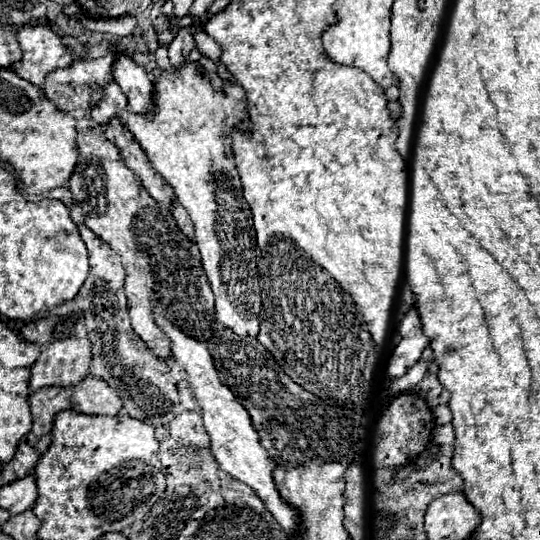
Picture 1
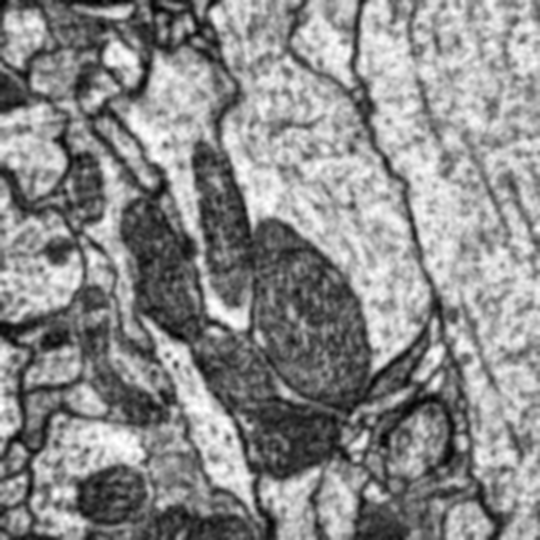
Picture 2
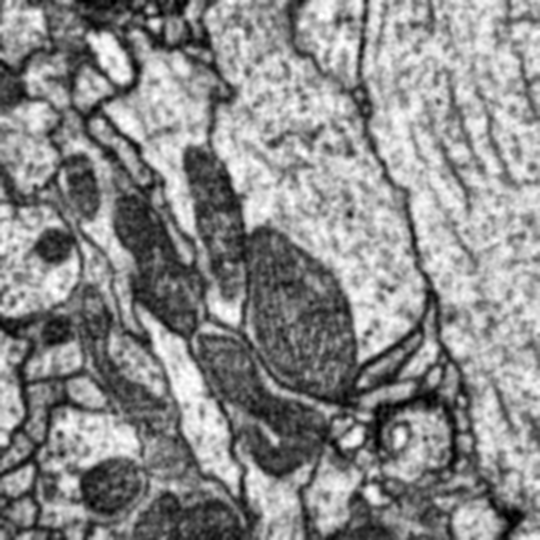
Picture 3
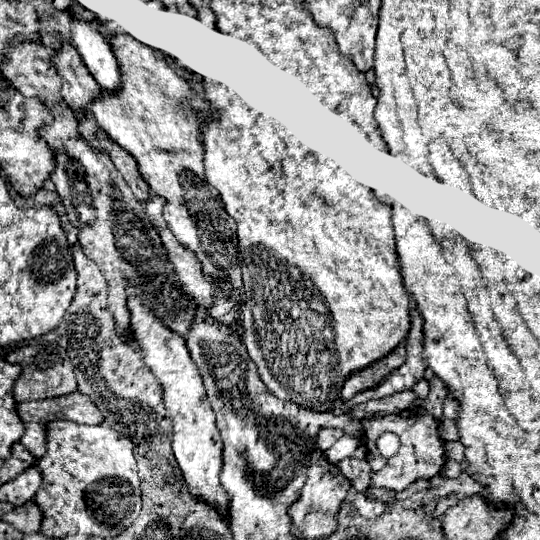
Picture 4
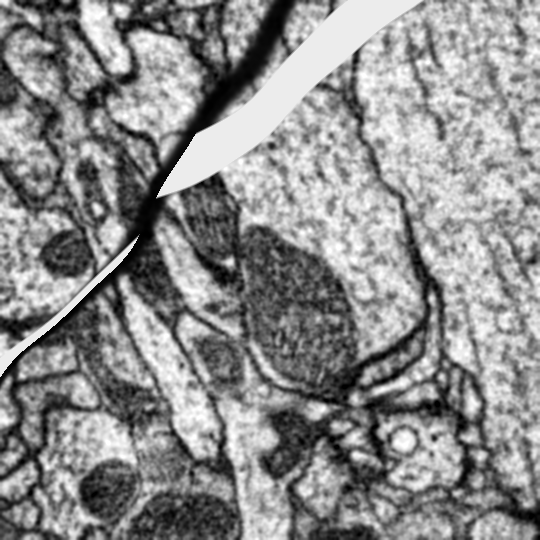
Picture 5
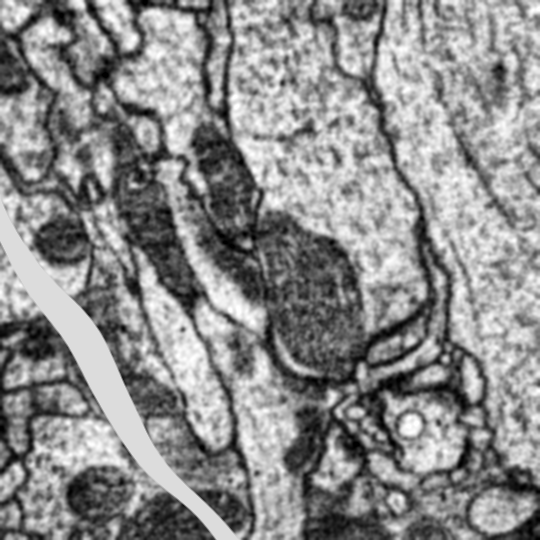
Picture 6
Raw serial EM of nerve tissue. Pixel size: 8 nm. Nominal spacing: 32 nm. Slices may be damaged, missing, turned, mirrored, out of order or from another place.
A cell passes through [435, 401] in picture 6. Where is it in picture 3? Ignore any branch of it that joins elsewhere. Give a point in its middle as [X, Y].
[430, 449]

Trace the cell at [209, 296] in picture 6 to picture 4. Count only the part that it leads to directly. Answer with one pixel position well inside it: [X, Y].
[200, 287]

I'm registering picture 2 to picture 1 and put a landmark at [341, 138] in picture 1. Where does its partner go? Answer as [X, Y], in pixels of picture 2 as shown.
[323, 137]

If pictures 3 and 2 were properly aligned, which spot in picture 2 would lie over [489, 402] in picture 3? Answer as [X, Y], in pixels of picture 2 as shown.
[487, 402]

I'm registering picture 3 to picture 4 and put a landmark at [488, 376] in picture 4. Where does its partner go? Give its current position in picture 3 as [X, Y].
[500, 358]

